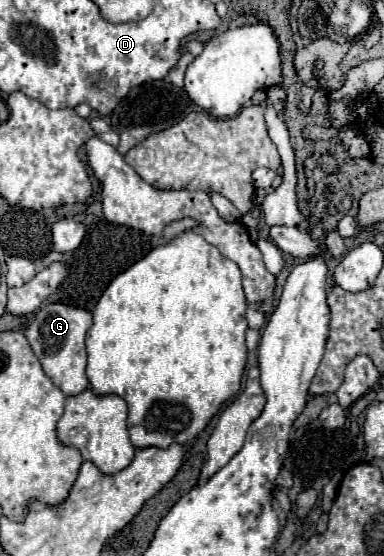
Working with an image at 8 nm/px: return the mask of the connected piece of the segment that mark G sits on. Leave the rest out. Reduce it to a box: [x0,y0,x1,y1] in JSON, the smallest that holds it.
[25,302,93,396]

